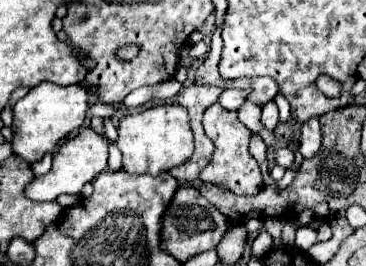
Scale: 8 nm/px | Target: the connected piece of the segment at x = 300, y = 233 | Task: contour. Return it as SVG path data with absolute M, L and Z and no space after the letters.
M303 226L297 230L297 238L295 238L295 246L299 246L301 250L309 250L313 244L317 242L317 230L311 226Z

